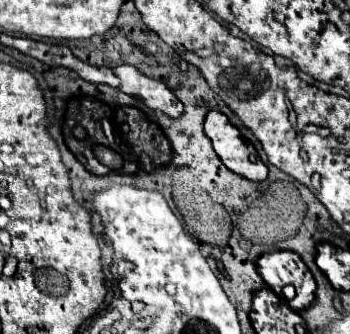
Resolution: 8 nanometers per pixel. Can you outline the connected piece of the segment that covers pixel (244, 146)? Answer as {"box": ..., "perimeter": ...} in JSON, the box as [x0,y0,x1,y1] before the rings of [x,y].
{"box":[205,109,267,181],"perimeter":[[[211,109],[205,117],[205,135],[211,139],[215,153],[227,169],[251,181],[263,181],[267,177],[267,167],[259,159],[255,147],[249,141],[243,141],[239,129],[231,125],[227,115]]]}

